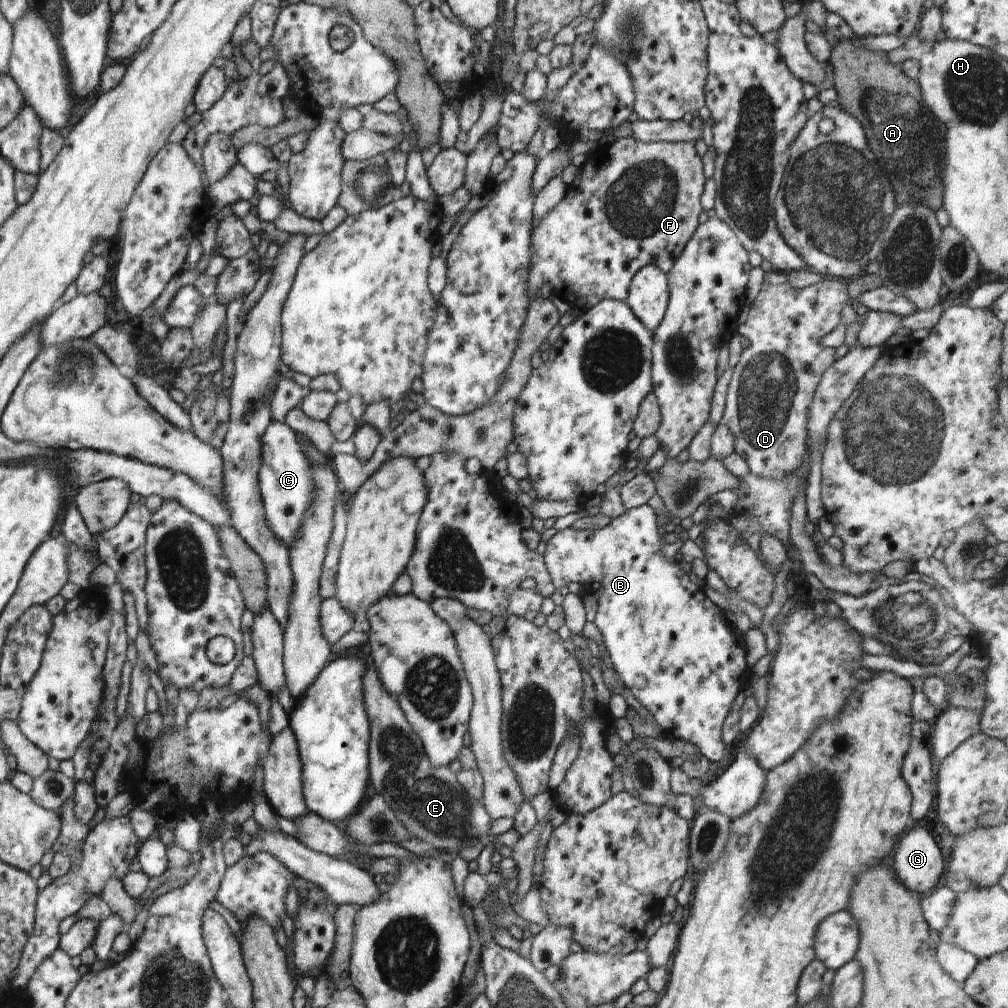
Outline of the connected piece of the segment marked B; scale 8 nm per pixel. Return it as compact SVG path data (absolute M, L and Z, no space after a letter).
M642 505L630 510L625 510L619 517L613 518L611 522L604 528L598 530L577 531L572 527L558 531L550 538L543 553L543 561L546 570L550 575L551 582L558 590L562 586L568 585L569 582L578 582L578 584L586 584L592 588L594 596L598 598L598 610L592 619L593 623L598 627L603 638L603 644L606 645L608 656L610 656L613 664L613 670L619 676L619 680L623 686L632 692L632 696L652 714L655 724L672 739L686 740L690 744L698 747L698 753L703 754L710 762L719 762L724 756L726 745L722 742L722 723L724 718L731 712L732 702L738 693L750 686L752 674L750 666L747 663L747 650L745 648L745 635L737 630L734 623L731 623L721 608L718 608L710 599L707 598L701 587L692 583L686 572L678 566L679 559L676 562L668 562L660 552L661 544L664 544L662 538L658 535L657 522L659 521L657 514L650 508L650 505Z

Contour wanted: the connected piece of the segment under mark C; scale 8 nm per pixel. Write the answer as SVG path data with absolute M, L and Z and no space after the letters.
M272 421L261 438L261 461L258 471L265 519L269 529L290 547L300 528L304 513L314 494L310 462L296 440L296 433L283 422Z

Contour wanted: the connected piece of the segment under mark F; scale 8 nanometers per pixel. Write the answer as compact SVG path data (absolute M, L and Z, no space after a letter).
M631 135L629 137L616 138L611 143L603 145L597 155L591 156L590 162L580 167L575 179L567 185L567 192L564 198L544 218L541 218L540 222L534 225L531 230L530 266L527 274L528 300L531 301L538 294L538 290L540 290L542 284L550 282L562 306L579 309L584 312L604 299L625 301L633 276L643 266L654 265L664 272L664 274L667 274L676 258L684 250L686 243L692 238L694 231L698 228L698 222L700 222L698 220L698 216L702 212L700 196L702 196L706 178L703 173L703 160L696 151L695 143L694 141L671 143L652 141L643 143Z

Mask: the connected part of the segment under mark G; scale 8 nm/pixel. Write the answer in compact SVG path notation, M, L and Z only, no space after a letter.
M912 828L896 848L893 868L902 884L922 897L943 882L944 858L926 828Z

